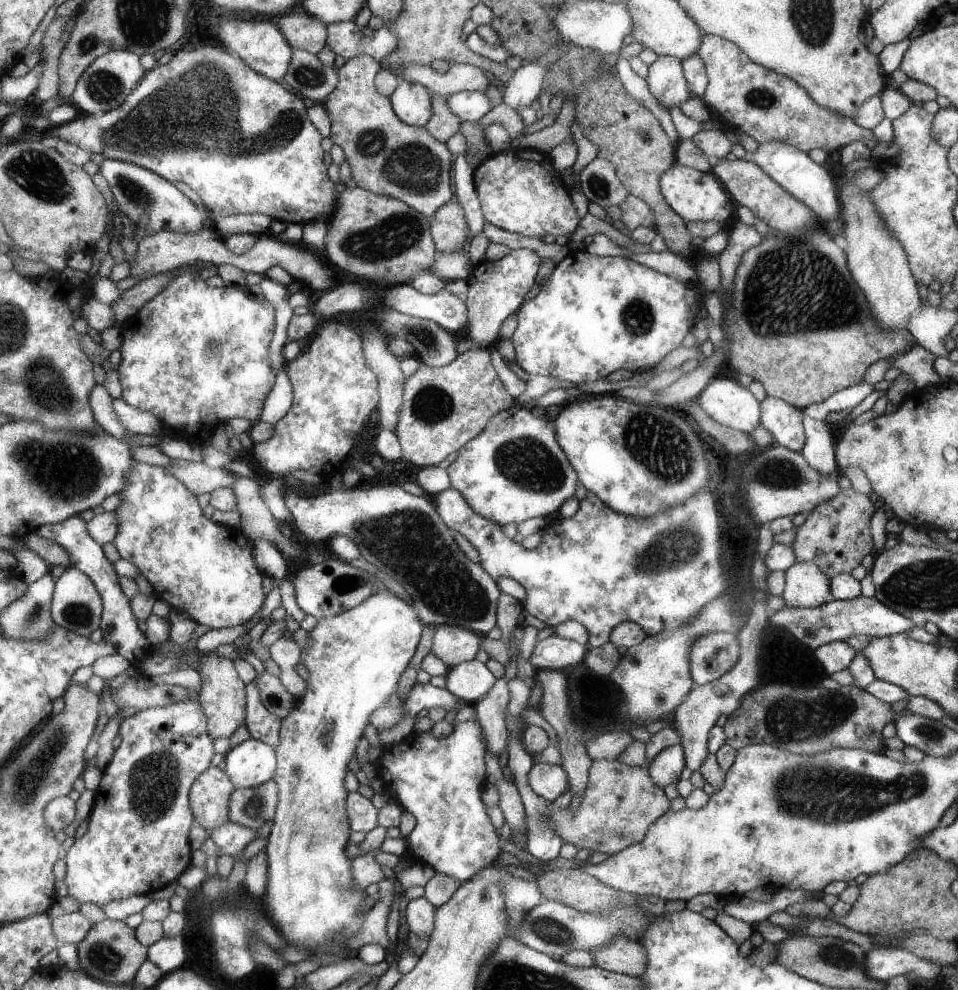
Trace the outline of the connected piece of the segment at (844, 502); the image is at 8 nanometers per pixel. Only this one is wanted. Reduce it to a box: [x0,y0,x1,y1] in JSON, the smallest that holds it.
[790,487,875,579]

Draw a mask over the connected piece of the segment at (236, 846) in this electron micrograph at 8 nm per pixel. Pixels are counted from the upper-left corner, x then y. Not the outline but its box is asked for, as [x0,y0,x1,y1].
[210,821,258,856]

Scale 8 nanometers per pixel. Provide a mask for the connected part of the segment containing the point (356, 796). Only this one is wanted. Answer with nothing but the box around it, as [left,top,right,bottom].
[348,792,379,832]

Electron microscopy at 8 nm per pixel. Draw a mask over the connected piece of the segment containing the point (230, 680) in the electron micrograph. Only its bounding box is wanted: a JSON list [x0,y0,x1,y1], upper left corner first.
[199,656,248,739]

